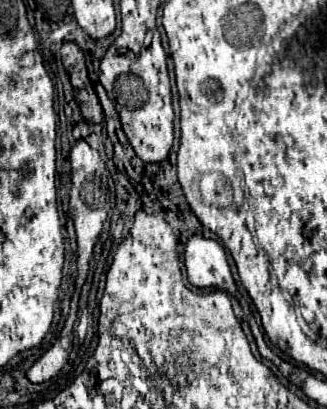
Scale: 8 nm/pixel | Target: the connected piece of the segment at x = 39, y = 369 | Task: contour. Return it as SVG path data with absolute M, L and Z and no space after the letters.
M55 344L49 352L45 352L27 372L27 378L35 384L39 382L47 382L49 378L53 378L61 368L63 364L67 362L69 358L69 350L63 348L61 344Z

